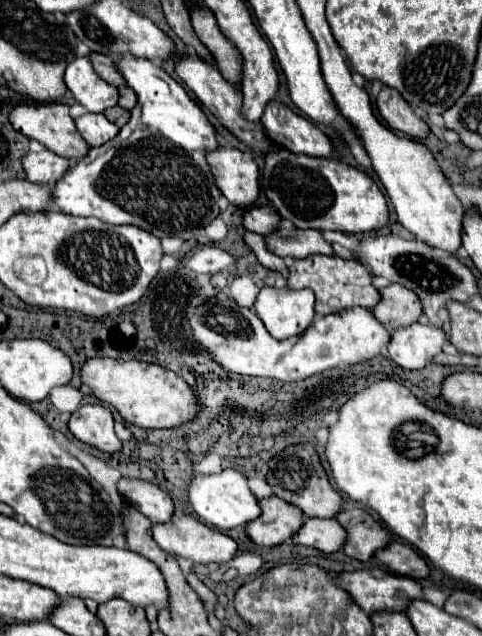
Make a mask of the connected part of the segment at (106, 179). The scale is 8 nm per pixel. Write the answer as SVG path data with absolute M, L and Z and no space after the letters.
M130 53L114 57L114 63L126 85L134 89L138 97L136 107L130 111L132 117L112 141L90 149L86 157L76 161L66 175L56 181L52 187L52 203L66 215L96 217L110 225L136 225L156 237L176 235L180 239L190 239L198 229L206 227L214 217L220 215L216 205L220 191L214 185L214 177L206 163L206 151L218 147L216 131L198 103L192 101L186 89L162 67L148 59L132 57Z

